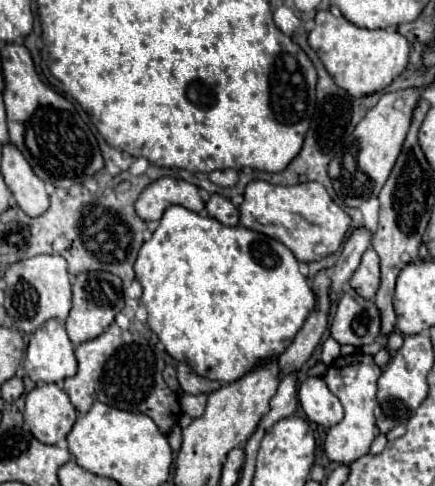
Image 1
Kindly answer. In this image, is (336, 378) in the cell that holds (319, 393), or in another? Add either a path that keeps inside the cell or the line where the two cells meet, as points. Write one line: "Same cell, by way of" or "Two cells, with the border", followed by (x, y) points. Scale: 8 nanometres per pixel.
Two cells, with the border (323, 377), (330, 391), (340, 399), (344, 408), (344, 418), (342, 421), (325, 430)

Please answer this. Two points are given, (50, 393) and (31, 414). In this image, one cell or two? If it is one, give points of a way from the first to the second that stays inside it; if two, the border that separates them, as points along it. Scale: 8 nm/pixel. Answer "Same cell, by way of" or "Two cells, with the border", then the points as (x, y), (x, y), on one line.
Same cell, by way of (42, 403)

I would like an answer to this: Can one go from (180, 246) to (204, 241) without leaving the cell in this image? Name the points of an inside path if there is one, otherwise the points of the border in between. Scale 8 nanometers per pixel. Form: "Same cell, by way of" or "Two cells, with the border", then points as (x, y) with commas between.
Same cell, by way of (189, 234)

